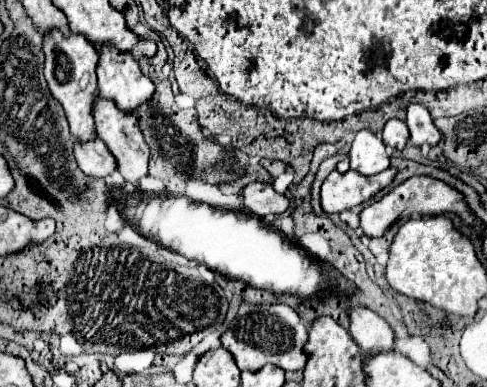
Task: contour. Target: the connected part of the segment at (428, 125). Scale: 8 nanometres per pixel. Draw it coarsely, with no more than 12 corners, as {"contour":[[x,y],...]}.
{"contour":[[408,105],[410,143],[438,145],[442,135],[422,105]]}

